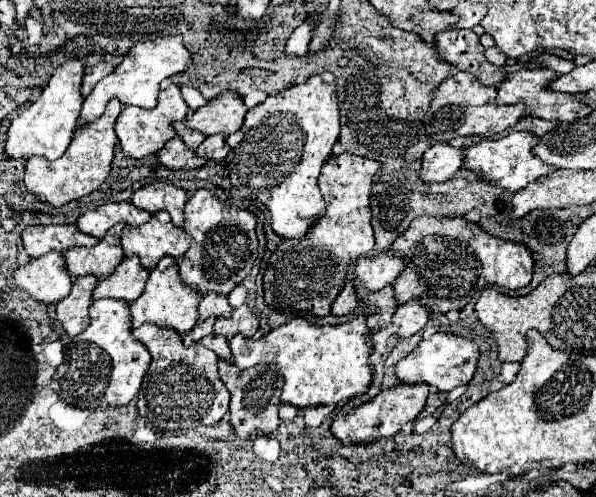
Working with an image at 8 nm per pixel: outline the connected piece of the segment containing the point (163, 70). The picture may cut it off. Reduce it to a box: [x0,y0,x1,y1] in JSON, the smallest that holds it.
[78,36,194,124]

